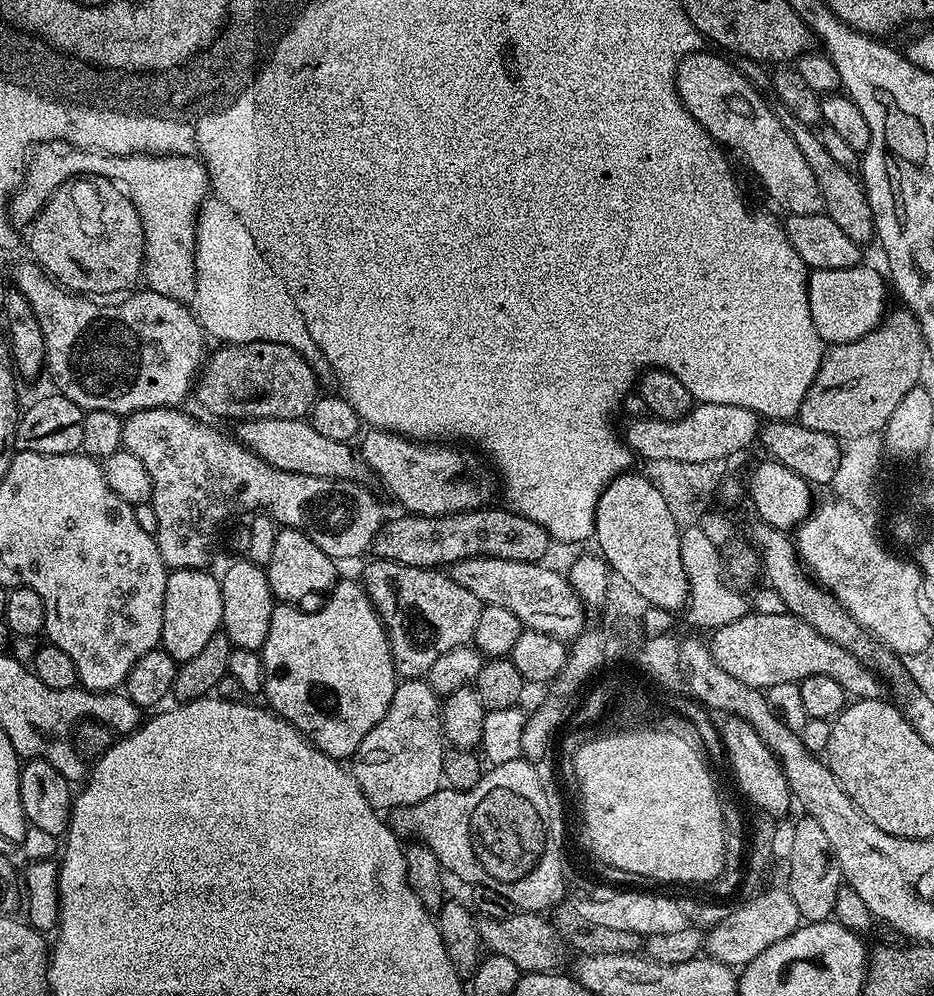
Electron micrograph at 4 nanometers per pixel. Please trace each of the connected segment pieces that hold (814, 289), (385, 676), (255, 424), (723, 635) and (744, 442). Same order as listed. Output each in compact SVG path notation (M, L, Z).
M859 266L850 269L815 269L808 274L808 301L810 302L810 318L814 318L814 326L824 339L825 345L854 342L866 334L873 332L886 315L884 308L885 277L874 274L874 270Z
M341 579L333 587L328 600L317 612L303 612L303 607L277 603L270 618L270 634L259 649L264 663L263 695L268 695L267 707L277 716L293 724L318 750L344 762L362 746L362 738L382 722L390 710L390 698L398 683L388 629L364 590L363 583Z
M260 418L242 420L235 425L235 439L243 448L250 449L258 458L278 470L307 476L325 476L327 480L363 481L366 465L351 443L334 442L331 438L318 434L307 419Z
M787 610L780 612L749 611L742 619L713 631L710 638L712 657L738 682L751 688L769 690L783 684L799 685L811 676L834 678L849 697L860 702L872 702L880 696L881 677L867 664L863 664L853 652L830 642L814 626Z
M710 402L709 404L697 403L680 420L659 420L656 416L649 415L648 420L632 420L628 424L628 429L623 429L622 439L637 457L640 456L644 462L654 459L673 459L679 462L700 463L708 462L710 459L728 460L732 456L739 454L743 448L755 445L758 440L758 433L762 427L761 417L755 412L746 410L742 406L733 404L719 404Z

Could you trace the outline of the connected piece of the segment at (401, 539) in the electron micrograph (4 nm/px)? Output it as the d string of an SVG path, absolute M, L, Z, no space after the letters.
M485 506L474 511L457 512L446 516L402 514L398 520L385 519L384 525L374 538L371 551L375 559L398 562L415 568L446 568L469 557L499 557L502 560L534 563L543 561L549 546L552 546L552 539L545 528L509 508L496 507Z

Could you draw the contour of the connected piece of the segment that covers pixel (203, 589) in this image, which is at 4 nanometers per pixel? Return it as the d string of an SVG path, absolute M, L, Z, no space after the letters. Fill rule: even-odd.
M177 568L169 571L168 581L166 582L166 594L164 595L164 605L162 606L162 634L160 635L160 644L162 645L163 651L169 652L173 658L178 662L189 660L190 658L196 657L204 647L206 642L210 642L210 638L214 638L222 628L222 590L220 589L220 581L214 575L211 576L211 571L202 568Z

